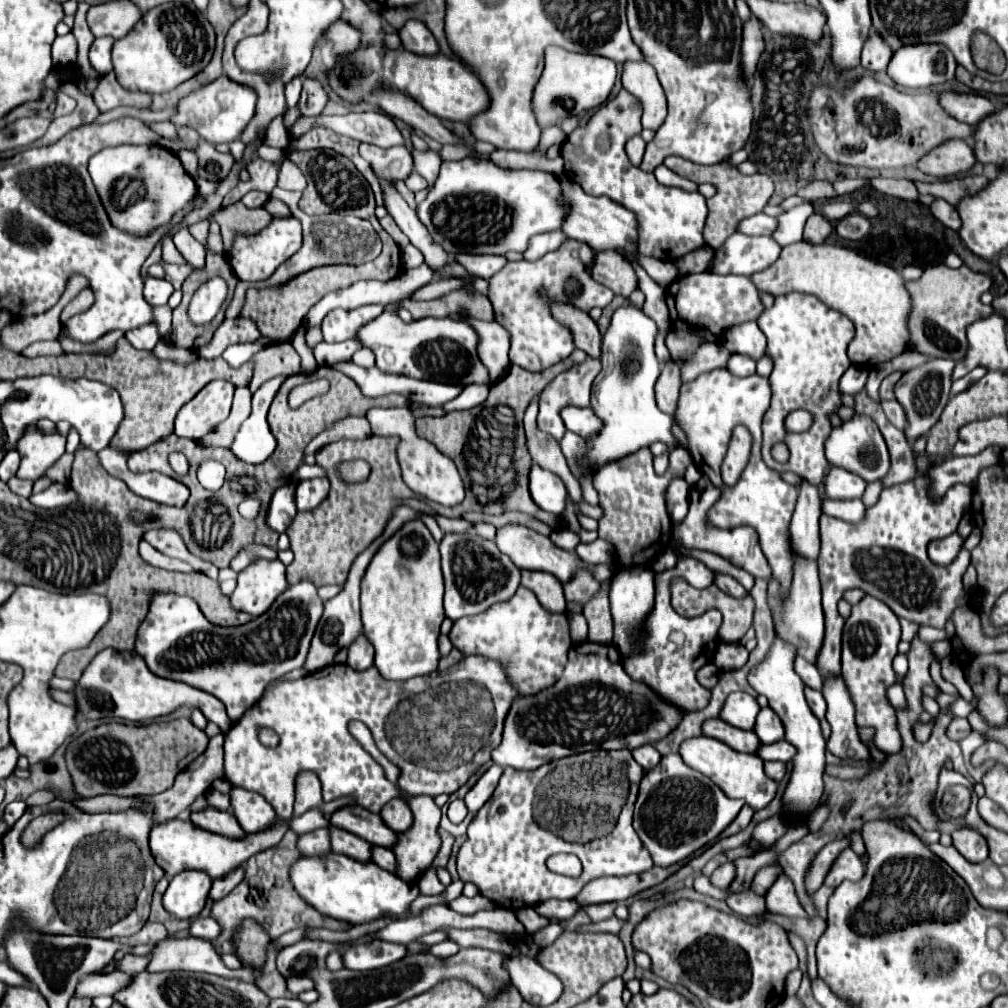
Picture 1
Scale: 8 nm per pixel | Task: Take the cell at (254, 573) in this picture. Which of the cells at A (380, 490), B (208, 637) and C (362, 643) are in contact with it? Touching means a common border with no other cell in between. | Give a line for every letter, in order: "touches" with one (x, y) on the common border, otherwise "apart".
A: touches (286, 576)
B: touches (271, 604)
C: apart

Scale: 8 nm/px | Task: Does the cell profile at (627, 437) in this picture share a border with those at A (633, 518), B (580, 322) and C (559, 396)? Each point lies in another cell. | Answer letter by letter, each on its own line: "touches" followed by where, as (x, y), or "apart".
A: touches (608, 463)
B: touches (600, 345)
C: touches (593, 381)

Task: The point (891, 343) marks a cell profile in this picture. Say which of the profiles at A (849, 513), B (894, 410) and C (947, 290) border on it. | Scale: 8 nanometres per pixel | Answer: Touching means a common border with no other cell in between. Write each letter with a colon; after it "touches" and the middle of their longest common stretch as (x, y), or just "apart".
A: apart
B: apart
C: touches (908, 313)

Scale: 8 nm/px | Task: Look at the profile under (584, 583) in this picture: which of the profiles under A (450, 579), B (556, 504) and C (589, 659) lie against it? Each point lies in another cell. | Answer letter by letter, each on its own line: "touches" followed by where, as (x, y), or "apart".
A: apart
B: apart
C: apart

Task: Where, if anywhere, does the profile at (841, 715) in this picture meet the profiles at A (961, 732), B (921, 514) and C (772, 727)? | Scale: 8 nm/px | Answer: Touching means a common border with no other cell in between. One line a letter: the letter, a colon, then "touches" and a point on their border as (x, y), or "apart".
A: apart
B: touches (832, 675)
C: apart

